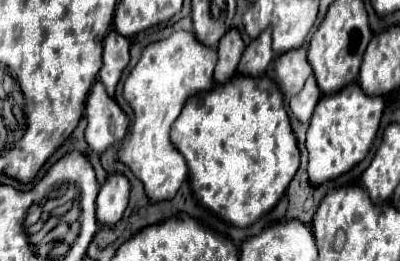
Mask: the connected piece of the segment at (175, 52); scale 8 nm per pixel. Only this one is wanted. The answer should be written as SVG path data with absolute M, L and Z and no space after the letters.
M177 29L169 37L149 43L139 63L131 69L123 85L123 97L135 111L135 121L131 125L131 135L119 151L119 159L129 165L129 169L145 185L151 199L171 199L181 183L187 179L187 165L183 155L175 149L169 139L169 127L177 119L181 105L189 95L199 91L209 91L213 87L213 69L217 65L217 49L207 47L197 41L189 31Z

